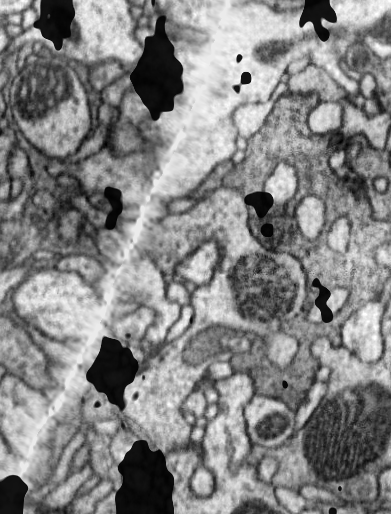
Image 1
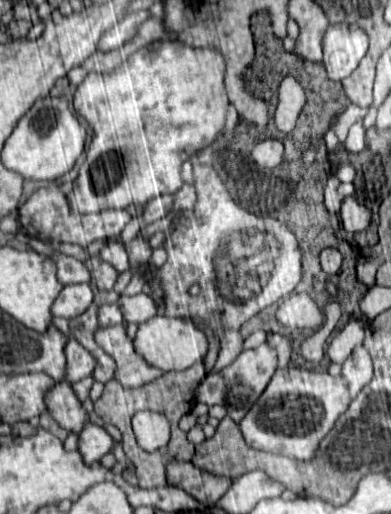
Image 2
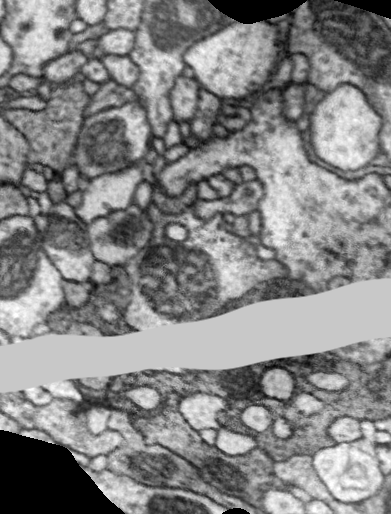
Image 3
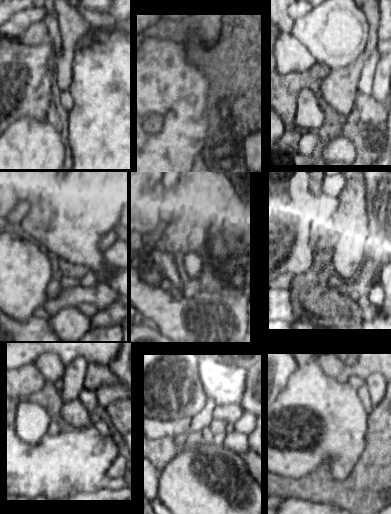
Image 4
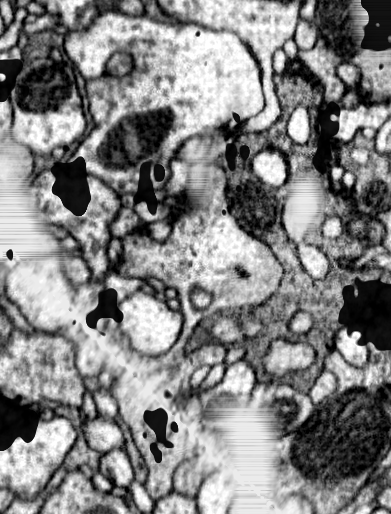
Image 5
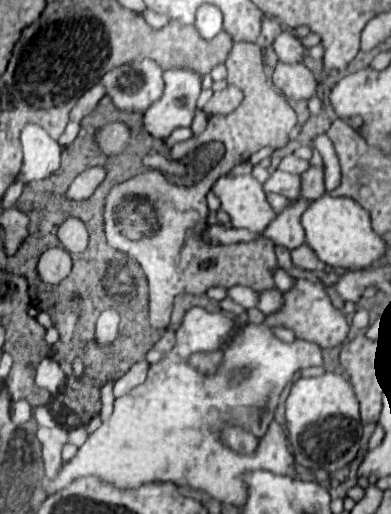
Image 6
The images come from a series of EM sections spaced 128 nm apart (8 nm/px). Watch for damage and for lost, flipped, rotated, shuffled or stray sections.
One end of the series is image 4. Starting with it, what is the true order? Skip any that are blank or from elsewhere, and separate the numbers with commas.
4, 3, 2, 5, 6, 1

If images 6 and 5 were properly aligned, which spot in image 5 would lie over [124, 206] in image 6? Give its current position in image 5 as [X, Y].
[264, 296]

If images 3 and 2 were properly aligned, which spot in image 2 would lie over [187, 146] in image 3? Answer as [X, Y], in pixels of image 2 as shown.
[114, 293]

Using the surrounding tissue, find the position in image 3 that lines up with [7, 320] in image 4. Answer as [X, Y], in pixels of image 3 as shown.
[196, 29]

